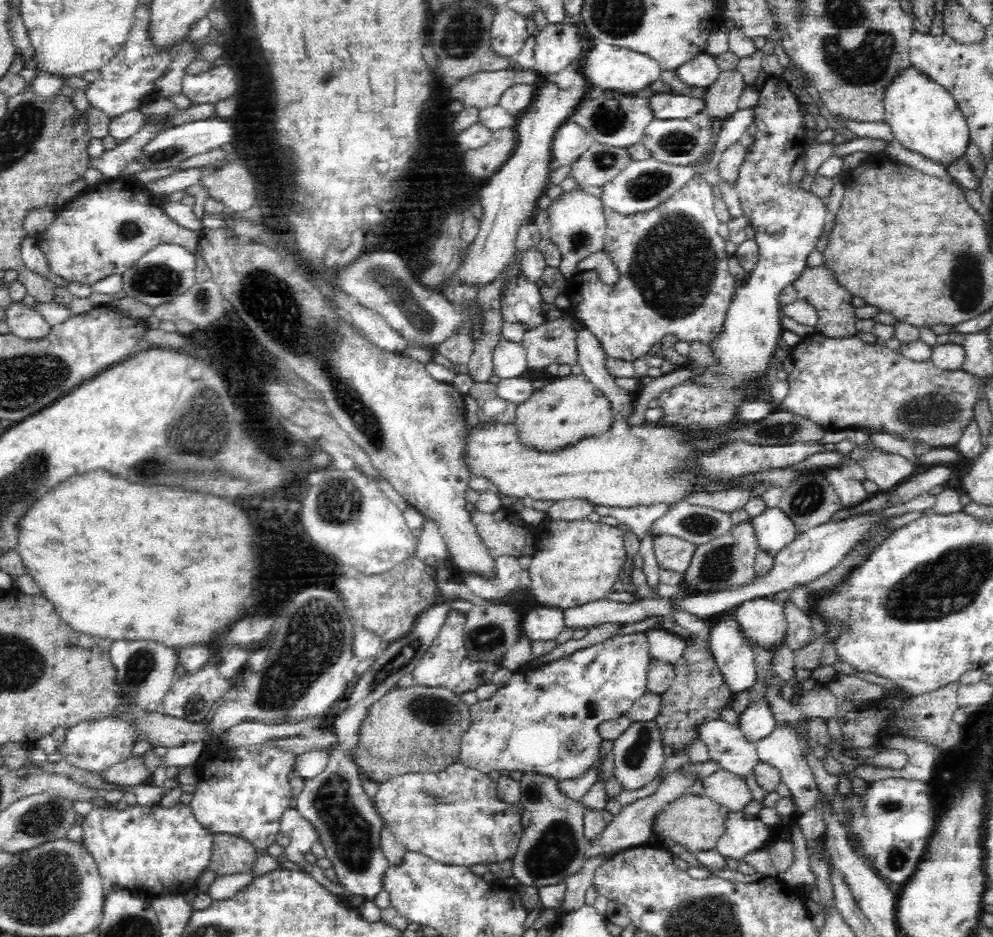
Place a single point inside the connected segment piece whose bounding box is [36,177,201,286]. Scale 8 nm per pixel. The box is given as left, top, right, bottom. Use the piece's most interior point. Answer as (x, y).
(111, 224)

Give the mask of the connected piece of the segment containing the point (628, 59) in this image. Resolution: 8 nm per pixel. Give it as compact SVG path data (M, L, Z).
M594 42L594 47L584 58L582 74L586 76L586 80L590 80L594 86L599 86L604 91L613 90L638 95L648 91L648 87L659 79L660 71L660 65L647 54L624 46L614 46L612 43Z

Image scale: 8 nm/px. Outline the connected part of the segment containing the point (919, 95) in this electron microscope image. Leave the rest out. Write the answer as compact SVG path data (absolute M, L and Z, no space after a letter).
M912 65L908 70L900 72L898 78L888 86L884 92L883 105L885 110L884 121L890 125L893 136L905 150L926 158L926 161L942 165L946 170L967 156L971 142L969 126L957 107L954 97L945 88L929 80L925 74L916 70Z

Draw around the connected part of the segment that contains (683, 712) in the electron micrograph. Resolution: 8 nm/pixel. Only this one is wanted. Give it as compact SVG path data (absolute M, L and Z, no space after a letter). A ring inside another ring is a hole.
M692 639L683 658L675 663L675 678L672 685L662 695L660 714L655 721L662 729L664 748L667 755L680 750L687 750L689 744L696 740L695 728L704 721L720 718L720 712L730 706L732 693L726 689L722 675L714 663L709 650L709 642Z

